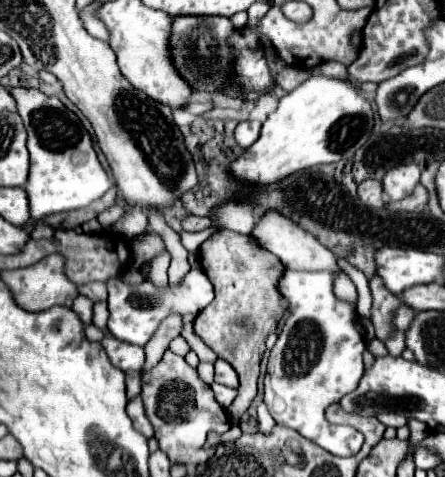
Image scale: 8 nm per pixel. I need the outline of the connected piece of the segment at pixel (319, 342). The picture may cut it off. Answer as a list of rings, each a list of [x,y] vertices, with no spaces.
[[[284,271],[282,279],[278,281],[278,291],[288,301],[288,319],[268,357],[268,373],[264,377],[264,401],[278,425],[292,427],[302,437],[320,443],[320,447],[332,455],[350,457],[360,451],[364,443],[362,433],[348,425],[332,425],[324,417],[324,409],[358,387],[364,375],[362,355],[366,351],[366,339],[356,329],[356,305],[336,297],[334,279],[336,277],[332,271]]]

